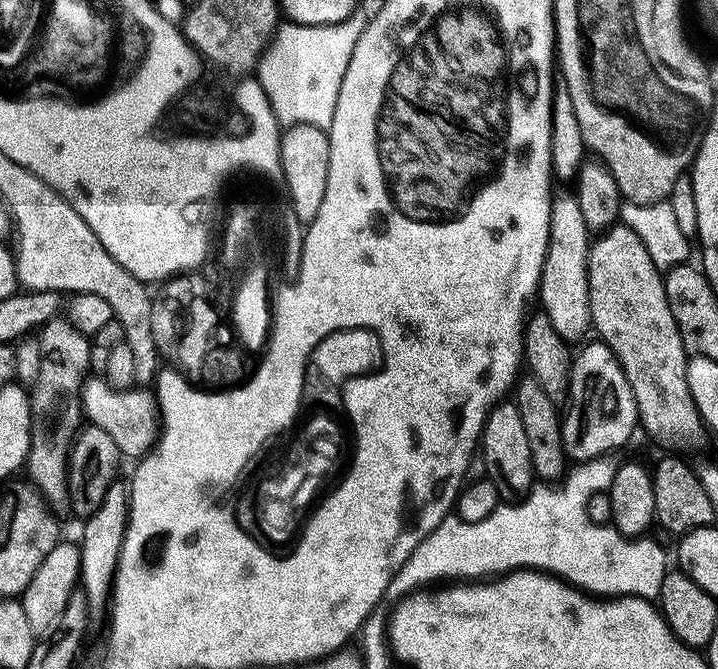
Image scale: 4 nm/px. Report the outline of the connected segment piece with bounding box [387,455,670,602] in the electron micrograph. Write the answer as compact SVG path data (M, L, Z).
M615 455L603 456L597 460L591 460L586 464L579 464L573 467L567 473L566 479L559 486L553 486L551 483L544 482L539 486L533 487L532 491L519 502L504 502L499 508L494 510L494 514L490 514L490 518L486 518L486 522L478 522L471 524L465 520L461 520L459 515L453 514L445 518L442 526L438 526L438 530L434 530L434 534L430 534L430 538L426 538L426 542L422 542L422 546L418 546L418 550L414 550L414 554L410 554L410 558L406 562L406 566L402 566L402 570L396 572L392 584L388 588L387 599L392 602L405 600L407 596L414 592L431 589L433 586L443 585L445 582L488 582L493 578L507 576L510 572L543 572L547 575L554 576L558 580L564 581L565 584L572 585L573 588L580 589L581 592L593 598L625 598L627 596L637 596L639 600L659 601L662 594L662 586L666 582L670 571L668 565L668 556L664 553L664 548L660 544L655 544L652 538L641 538L639 540L629 540L628 537L616 529L615 526L605 526L603 524L595 524L590 522L590 514L588 513L588 503L590 498L594 498L594 494L602 494L609 492L614 486L614 478L618 474L621 461Z

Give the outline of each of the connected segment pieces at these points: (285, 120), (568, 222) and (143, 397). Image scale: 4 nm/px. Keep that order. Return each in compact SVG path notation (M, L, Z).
M357 10L346 22L334 26L311 28L288 22L277 31L260 60L258 79L280 125L285 129L294 126L331 129L346 70L350 70L354 50L372 18L371 11Z
M572 194L570 196L557 195L552 202L550 242L542 270L538 300L539 303L544 303L543 315L548 316L550 322L554 322L554 330L562 334L562 338L569 346L576 346L587 341L593 331L590 278L588 277L588 255L592 252L593 243L594 233L586 226L577 197Z
M89 379L82 393L84 398L84 415L87 423L93 428L106 430L114 442L118 442L121 453L125 457L143 458L156 447L162 435L160 419L160 402L155 391L125 390L116 388L107 379Z

